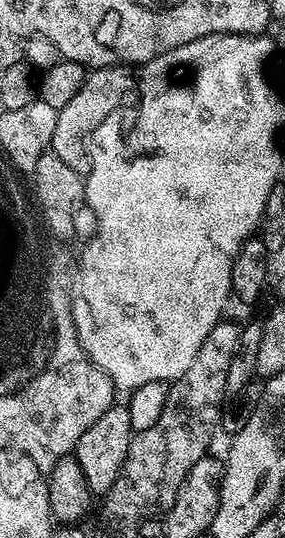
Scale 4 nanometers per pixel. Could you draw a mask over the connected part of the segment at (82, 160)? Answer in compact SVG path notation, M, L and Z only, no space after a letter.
M124 65L121 67L96 67L90 72L81 85L77 97L65 105L55 116L55 128L49 150L57 153L69 169L73 169L80 177L85 177L91 172L91 151L87 147L87 138L114 113L118 107L123 107L127 102L134 100L137 95L137 79L131 76L132 68Z

